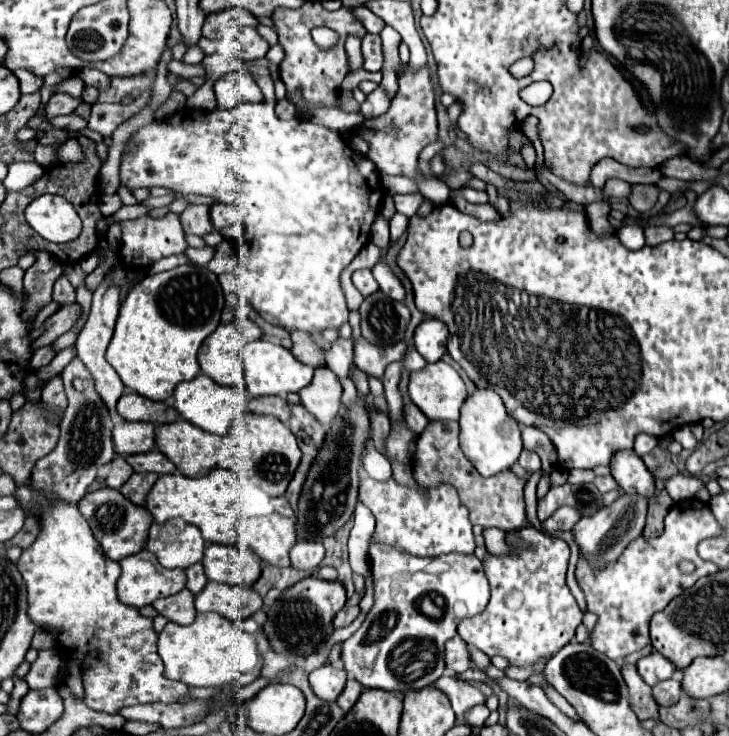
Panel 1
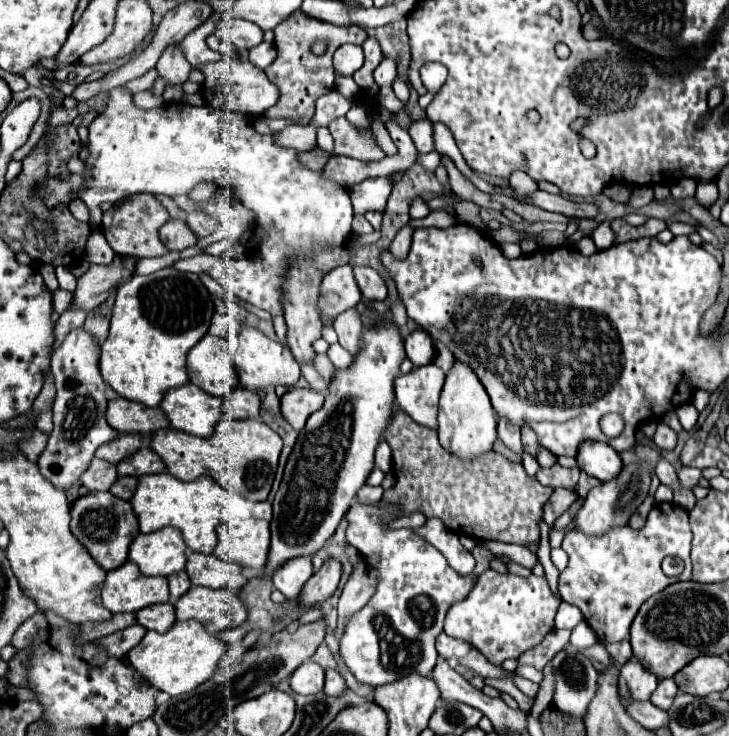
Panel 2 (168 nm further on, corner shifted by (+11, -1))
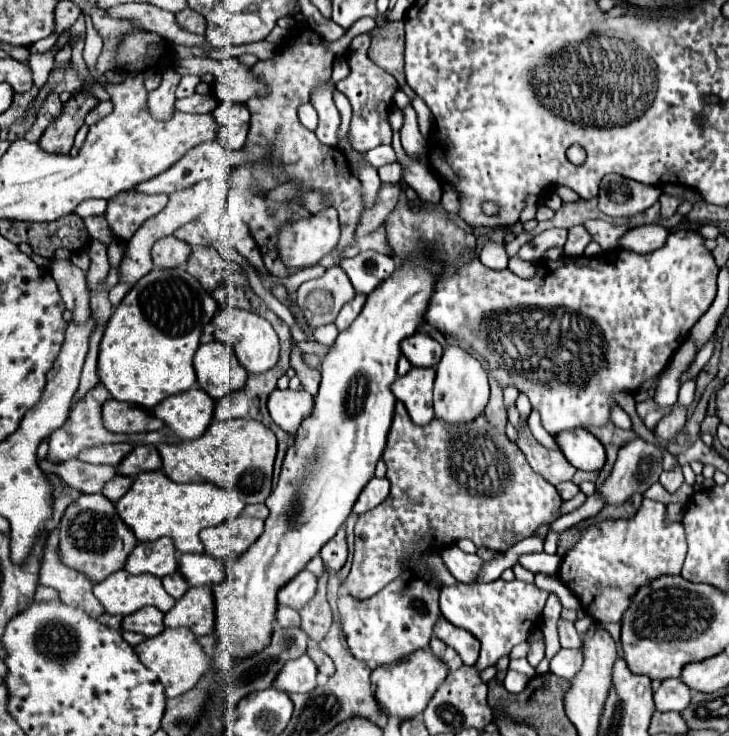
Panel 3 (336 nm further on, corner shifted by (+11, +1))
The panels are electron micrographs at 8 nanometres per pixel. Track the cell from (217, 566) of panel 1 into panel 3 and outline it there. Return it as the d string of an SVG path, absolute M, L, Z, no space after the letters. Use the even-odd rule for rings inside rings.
M183 553L179 557L179 573L185 577L189 587L215 585L225 581L227 565L207 553Z

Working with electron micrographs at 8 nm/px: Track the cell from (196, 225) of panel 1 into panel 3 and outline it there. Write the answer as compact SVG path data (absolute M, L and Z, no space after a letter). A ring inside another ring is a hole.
M165 237L153 245L153 265L159 269L173 269L185 263L191 255L191 247L175 237Z

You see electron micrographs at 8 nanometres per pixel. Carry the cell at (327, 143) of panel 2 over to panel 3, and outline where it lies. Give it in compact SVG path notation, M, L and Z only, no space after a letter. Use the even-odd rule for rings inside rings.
M310 103L304 104L298 109L298 117L307 129L315 131L315 127L317 127L317 111L313 109Z

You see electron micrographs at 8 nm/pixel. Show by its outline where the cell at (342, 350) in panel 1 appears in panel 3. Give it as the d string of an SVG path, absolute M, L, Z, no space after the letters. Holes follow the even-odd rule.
M331 323L331 325L323 325L323 327L319 327L317 331L313 331L313 335L315 335L315 339L319 341L319 343L323 343L323 345L333 345L335 343L335 339L337 339L337 327Z

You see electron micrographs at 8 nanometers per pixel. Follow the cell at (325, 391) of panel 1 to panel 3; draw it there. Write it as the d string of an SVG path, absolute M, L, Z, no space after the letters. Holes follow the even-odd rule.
M275 389L269 395L267 409L271 419L289 435L295 435L301 421L309 417L313 409L313 397L309 393L301 391L291 391L291 389Z

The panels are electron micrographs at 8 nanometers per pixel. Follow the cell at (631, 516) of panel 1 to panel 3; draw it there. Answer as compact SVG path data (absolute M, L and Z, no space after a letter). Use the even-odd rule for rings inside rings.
M637 437L637 439L633 439L631 443L623 445L619 449L619 457L615 461L615 467L613 467L611 475L607 477L607 481L603 483L599 493L605 497L607 503L619 505L619 503L627 501L635 493L643 495L655 481L659 481L661 473L663 473L663 451L657 445L647 443L641 437Z

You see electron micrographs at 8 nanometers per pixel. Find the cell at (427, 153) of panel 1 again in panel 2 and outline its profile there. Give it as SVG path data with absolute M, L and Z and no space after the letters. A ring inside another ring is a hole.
M429 119L425 121L415 121L409 129L409 135L417 147L419 153L431 153L435 151L435 141L433 141L433 123Z

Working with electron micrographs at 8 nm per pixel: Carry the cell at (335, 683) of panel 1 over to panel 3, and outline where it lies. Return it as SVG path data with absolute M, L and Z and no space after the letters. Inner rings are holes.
M303 655L297 659L291 659L283 665L283 669L277 673L277 679L273 681L275 687L283 689L285 693L307 693L317 687L317 667L313 661Z

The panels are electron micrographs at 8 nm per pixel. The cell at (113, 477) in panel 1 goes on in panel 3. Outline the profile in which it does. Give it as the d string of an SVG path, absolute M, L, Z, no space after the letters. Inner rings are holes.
M67 459L55 467L57 475L79 493L101 493L103 485L115 477L115 467L89 465L79 459Z

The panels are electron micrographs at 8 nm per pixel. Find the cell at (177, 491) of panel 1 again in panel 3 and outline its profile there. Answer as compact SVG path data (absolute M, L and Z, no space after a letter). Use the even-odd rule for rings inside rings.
M163 471L139 473L131 489L115 503L119 517L133 529L139 541L157 541L159 537L171 537L179 553L201 553L203 543L199 531L213 527L227 519L249 517L243 513L245 505L265 505L263 503L243 503L235 491L223 491L209 483L173 483Z

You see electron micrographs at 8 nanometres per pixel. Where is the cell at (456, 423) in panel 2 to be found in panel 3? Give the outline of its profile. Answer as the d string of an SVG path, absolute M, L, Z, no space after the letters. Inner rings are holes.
M447 345L443 349L443 357L437 365L437 377L435 377L435 417L443 419L447 423L465 423L473 421L485 411L485 405L489 401L489 381L483 365L465 349L457 345Z

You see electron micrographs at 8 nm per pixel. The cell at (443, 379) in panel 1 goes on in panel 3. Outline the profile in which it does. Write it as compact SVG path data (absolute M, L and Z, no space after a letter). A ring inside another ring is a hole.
M413 367L407 375L397 377L391 385L393 395L405 403L409 417L417 425L427 425L433 413L433 379L435 369L421 369Z

